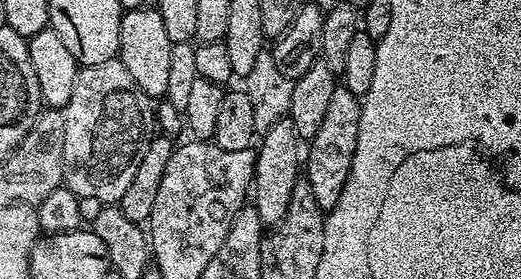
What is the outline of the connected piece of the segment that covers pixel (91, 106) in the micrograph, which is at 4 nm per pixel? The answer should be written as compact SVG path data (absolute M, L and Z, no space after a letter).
M115 58L108 62L100 62L96 66L79 67L76 74L76 86L72 86L72 98L66 103L64 109L64 184L70 188L79 197L95 197L105 206L114 206L119 203L124 194L124 190L128 190L128 186L132 183L132 178L136 178L136 170L140 167L140 158L144 158L144 154L148 150L150 141L156 132L156 108L152 103L151 97L144 94L144 90L140 90L140 86L136 86L136 82L132 82L132 74L128 74L128 70L124 70L121 59Z

